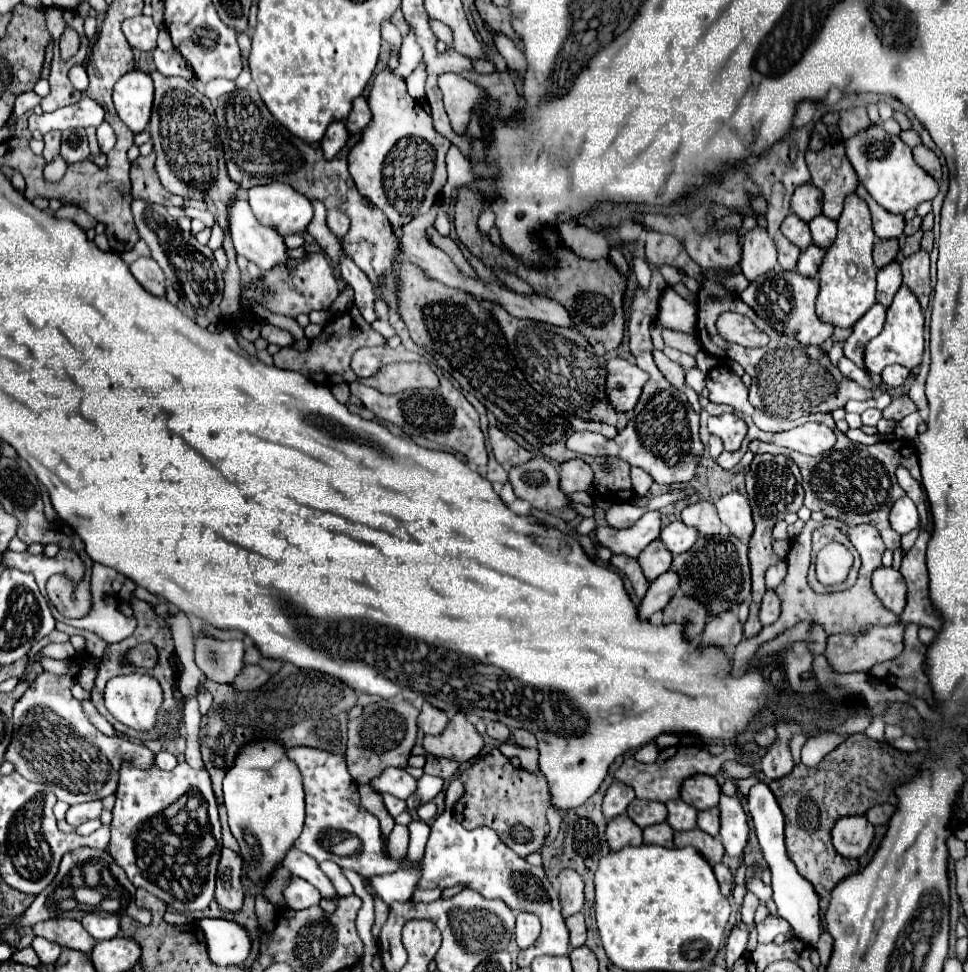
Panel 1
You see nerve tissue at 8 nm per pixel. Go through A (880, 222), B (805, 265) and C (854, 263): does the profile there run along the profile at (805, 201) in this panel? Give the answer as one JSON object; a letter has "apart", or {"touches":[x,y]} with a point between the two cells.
{"A":"apart","B":"apart","C":"apart"}

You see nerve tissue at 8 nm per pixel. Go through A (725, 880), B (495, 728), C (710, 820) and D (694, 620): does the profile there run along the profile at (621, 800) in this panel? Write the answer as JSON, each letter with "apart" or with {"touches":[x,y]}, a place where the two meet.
{"A":"apart","B":"apart","C":"apart","D":"apart"}

